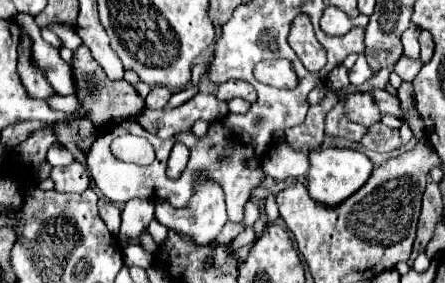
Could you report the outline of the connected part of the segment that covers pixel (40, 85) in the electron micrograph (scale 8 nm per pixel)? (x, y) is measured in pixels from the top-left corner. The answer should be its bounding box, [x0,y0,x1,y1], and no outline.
[17,37,55,101]

